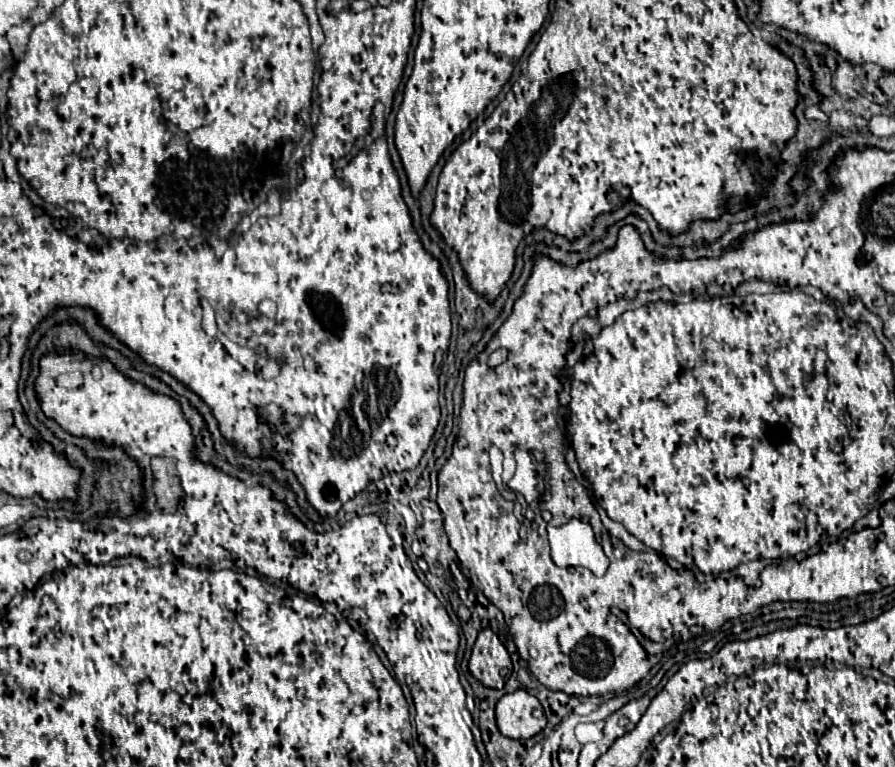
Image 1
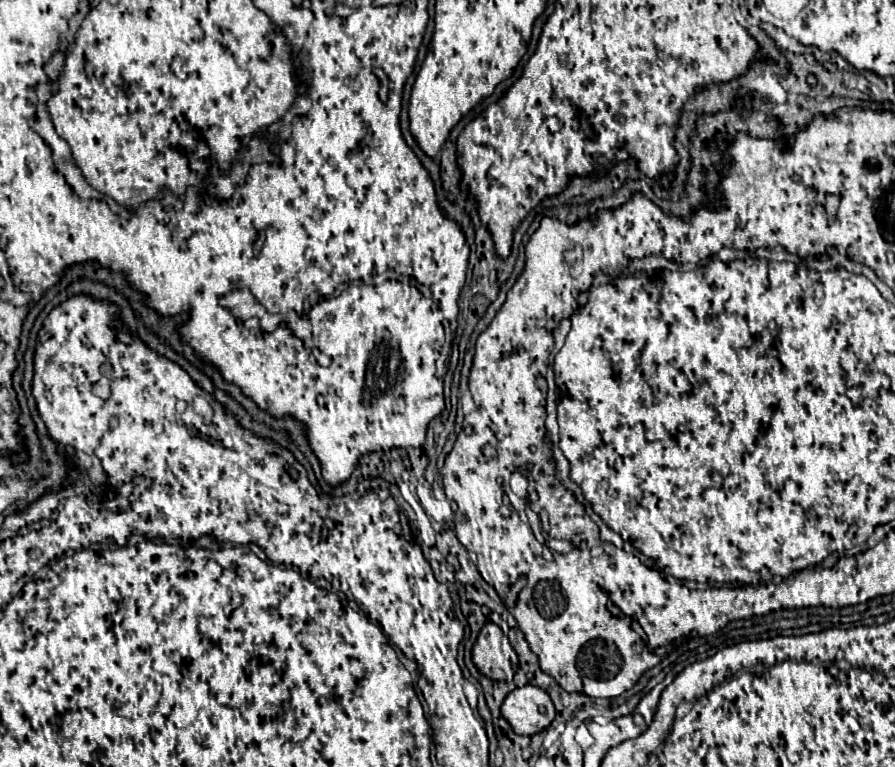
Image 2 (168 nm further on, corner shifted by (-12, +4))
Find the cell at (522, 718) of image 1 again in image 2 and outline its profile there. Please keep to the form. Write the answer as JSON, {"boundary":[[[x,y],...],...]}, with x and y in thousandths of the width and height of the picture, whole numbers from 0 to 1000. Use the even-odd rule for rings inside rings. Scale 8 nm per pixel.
{"boundary":[[[588,892],[565,907],[561,918],[561,934],[570,941],[577,957],[594,960],[610,952],[621,928],[615,907],[606,897]]]}

